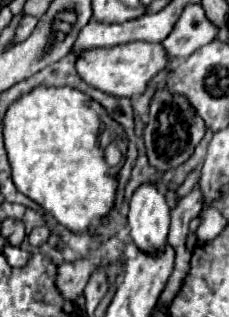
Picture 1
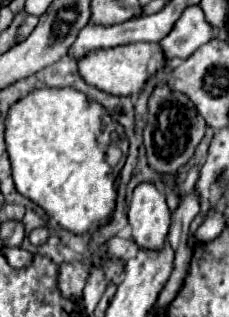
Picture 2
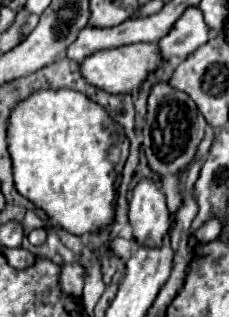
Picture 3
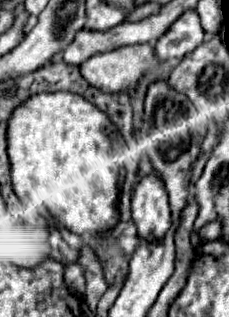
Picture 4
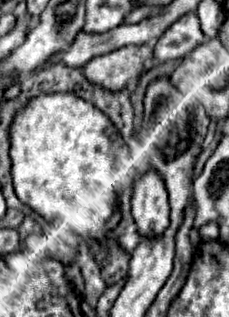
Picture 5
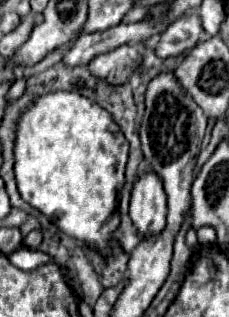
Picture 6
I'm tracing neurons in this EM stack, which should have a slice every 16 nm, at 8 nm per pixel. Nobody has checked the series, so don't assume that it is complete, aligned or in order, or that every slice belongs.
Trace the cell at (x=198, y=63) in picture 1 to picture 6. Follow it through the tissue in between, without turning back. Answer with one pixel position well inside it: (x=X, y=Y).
(x=209, y=73)

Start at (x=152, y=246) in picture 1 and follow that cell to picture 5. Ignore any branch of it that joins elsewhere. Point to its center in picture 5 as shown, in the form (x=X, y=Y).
(x=150, y=201)

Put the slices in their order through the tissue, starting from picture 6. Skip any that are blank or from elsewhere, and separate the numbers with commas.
6, 5, 4, 3, 2, 1

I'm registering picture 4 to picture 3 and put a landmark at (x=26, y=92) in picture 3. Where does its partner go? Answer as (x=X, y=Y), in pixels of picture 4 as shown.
(x=23, y=93)

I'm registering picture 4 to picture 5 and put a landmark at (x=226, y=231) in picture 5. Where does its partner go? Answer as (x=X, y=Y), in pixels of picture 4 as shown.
(x=227, y=232)

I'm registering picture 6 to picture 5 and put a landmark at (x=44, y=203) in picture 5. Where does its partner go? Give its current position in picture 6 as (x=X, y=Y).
(x=46, y=200)

